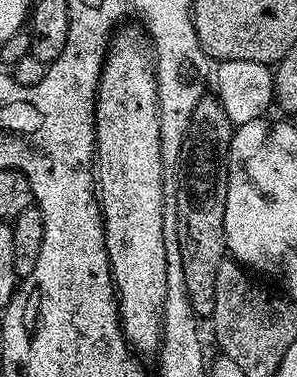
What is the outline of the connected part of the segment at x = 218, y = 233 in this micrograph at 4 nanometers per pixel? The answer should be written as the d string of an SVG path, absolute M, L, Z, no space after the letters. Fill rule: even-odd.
M203 95L194 108L190 119L190 129L186 131L186 139L182 142L182 158L180 172L184 183L178 189L178 249L182 263L182 277L186 287L186 301L195 317L213 317L216 306L216 270L220 270L222 261L227 259L226 231L224 230L224 206L226 205L226 174L224 165L226 155L230 153L230 139L234 136L236 125L224 114L224 106L213 95Z

